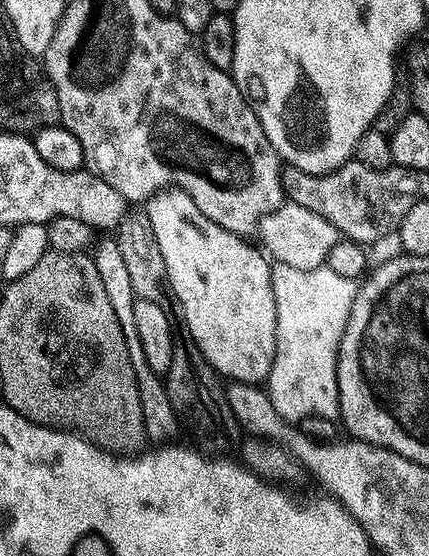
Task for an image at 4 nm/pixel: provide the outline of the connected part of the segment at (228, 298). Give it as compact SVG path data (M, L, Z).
M158 190L147 199L143 209L151 220L155 240L159 240L159 252L163 252L163 264L167 264L169 289L181 307L185 326L198 355L229 382L264 383L271 372L277 347L277 305L270 259L256 245L248 246L244 237L227 232L227 228L215 224L215 220L203 216L195 200L182 190Z

